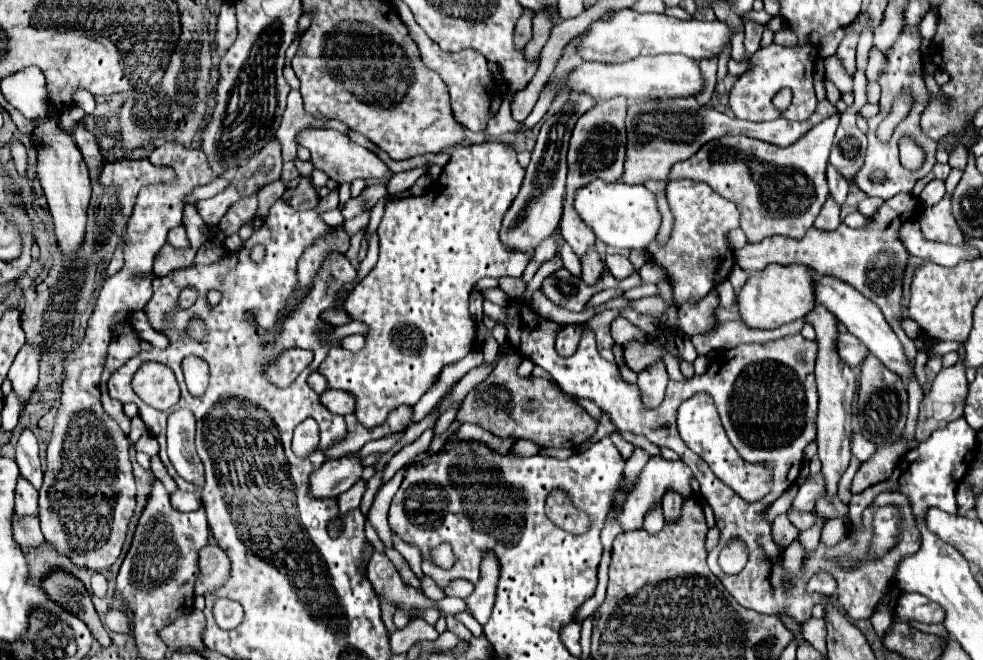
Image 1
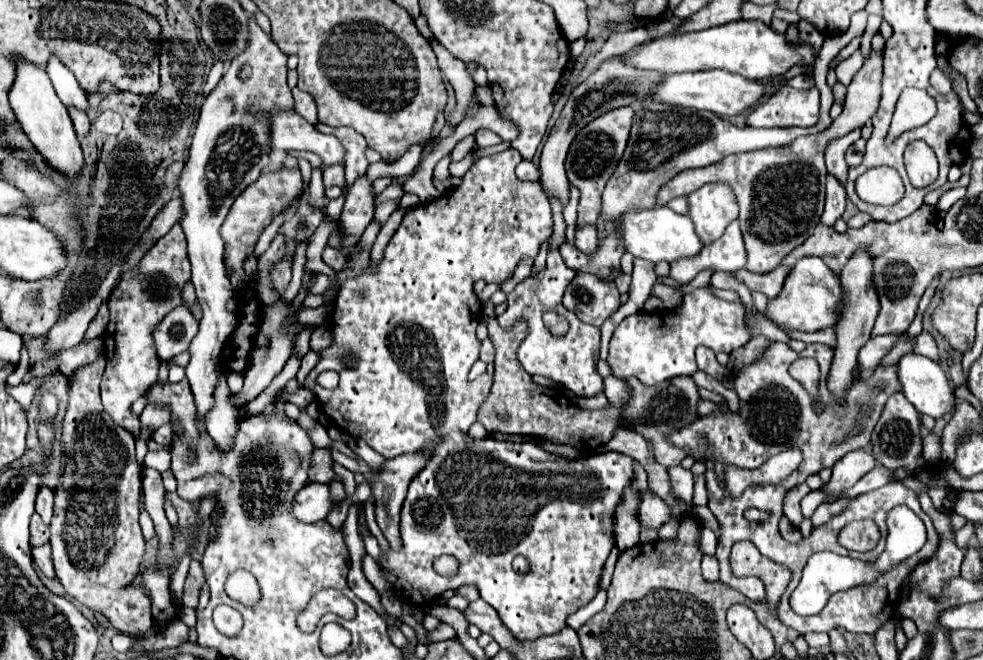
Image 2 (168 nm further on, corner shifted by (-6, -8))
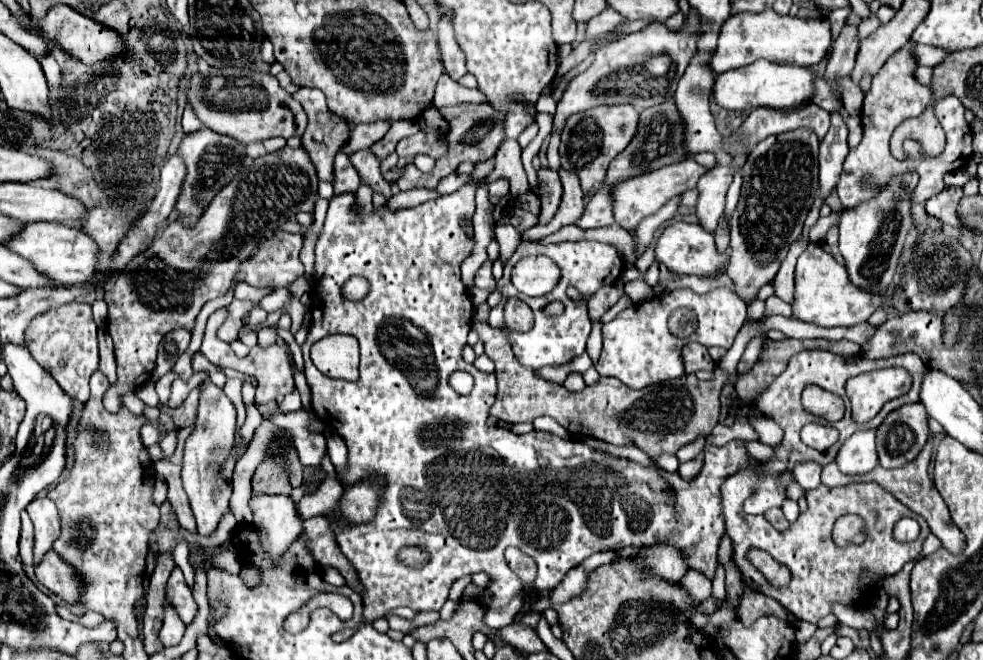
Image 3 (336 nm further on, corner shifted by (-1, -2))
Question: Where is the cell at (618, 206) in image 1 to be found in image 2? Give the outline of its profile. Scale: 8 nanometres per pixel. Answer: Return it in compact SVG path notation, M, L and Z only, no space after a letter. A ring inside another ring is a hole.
M667 206L649 208L649 210L641 210L641 212L627 212L619 220L617 226L623 230L627 252L631 252L637 258L649 260L653 264L657 264L661 260L671 264L671 262L677 262L681 258L693 258L703 250L703 242L695 234L691 218L675 214Z

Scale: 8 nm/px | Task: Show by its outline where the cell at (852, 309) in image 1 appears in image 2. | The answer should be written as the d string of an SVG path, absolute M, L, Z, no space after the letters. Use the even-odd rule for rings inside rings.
M909 352L899 360L899 378L903 394L919 414L941 418L955 412L957 398L937 362Z

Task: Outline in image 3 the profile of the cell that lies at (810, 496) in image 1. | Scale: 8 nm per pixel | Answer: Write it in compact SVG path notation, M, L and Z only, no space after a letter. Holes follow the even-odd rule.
M874 430L852 434L842 444L842 448L838 450L836 464L838 464L840 472L844 472L848 476L870 472L878 464L876 444L874 444Z

